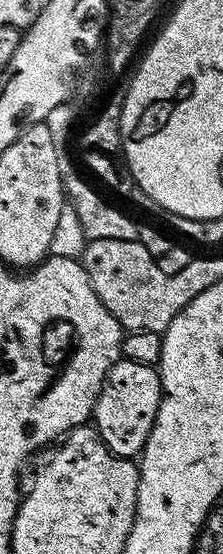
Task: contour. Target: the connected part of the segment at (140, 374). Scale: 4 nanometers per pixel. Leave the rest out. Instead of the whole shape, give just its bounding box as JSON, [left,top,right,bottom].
[92,357,162,459]

